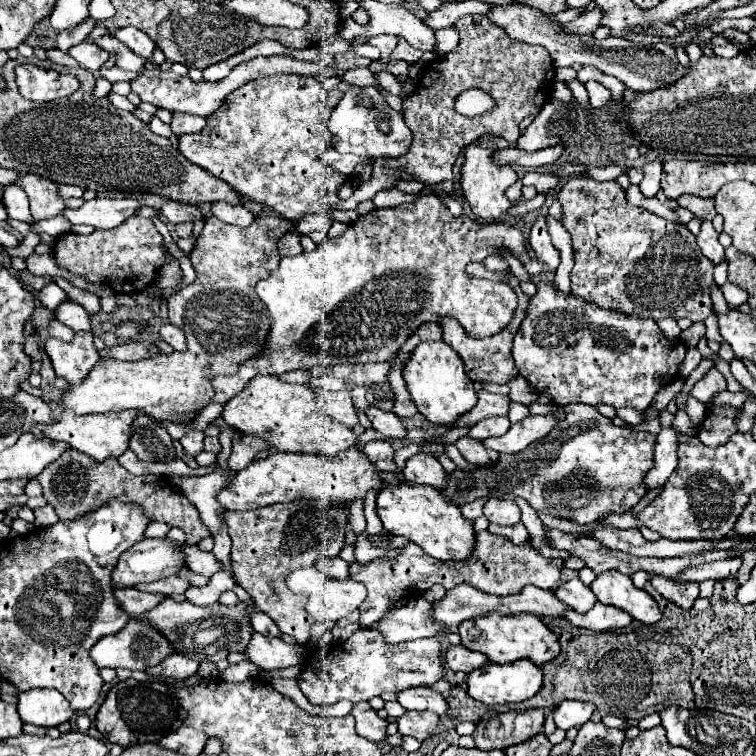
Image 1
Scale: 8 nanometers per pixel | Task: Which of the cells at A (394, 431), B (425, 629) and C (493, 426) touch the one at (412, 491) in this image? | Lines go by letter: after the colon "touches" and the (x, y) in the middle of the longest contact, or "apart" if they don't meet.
A: apart
B: apart
C: apart

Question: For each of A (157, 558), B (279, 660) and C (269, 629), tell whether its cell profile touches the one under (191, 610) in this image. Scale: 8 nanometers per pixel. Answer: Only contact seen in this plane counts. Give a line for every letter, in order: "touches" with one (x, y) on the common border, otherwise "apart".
A: apart
B: touches (248, 642)
C: touches (250, 621)

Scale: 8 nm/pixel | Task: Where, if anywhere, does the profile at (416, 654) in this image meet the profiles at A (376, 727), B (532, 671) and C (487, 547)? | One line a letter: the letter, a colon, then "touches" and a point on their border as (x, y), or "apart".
A: touches (361, 701)
B: apart
C: touches (364, 627)

